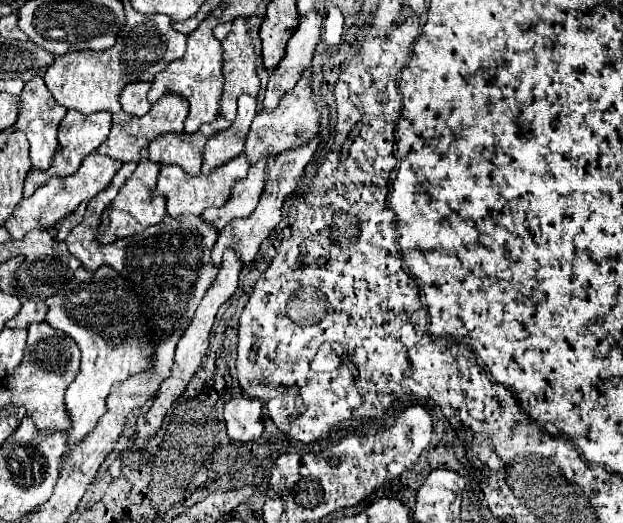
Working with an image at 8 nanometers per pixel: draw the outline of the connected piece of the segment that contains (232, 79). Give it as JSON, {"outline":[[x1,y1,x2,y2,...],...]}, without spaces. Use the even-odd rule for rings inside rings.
{"outline":[[234,17,232,29,222,41,224,47,224,93,220,113,232,121,236,117,236,101,242,93,258,95,260,79,256,75,256,53,246,29,246,17]]}

